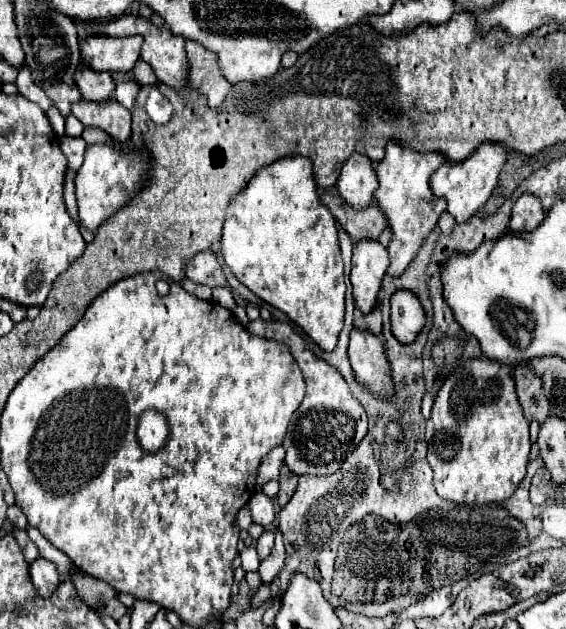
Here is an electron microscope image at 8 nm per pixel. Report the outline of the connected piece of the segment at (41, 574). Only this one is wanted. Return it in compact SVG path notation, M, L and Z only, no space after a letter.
M38 558L30 564L30 578L32 578L32 584L34 588L38 590L38 594L42 598L48 598L56 592L60 580L58 580L58 572L56 572L56 566L54 562L50 560L44 560L44 558Z

